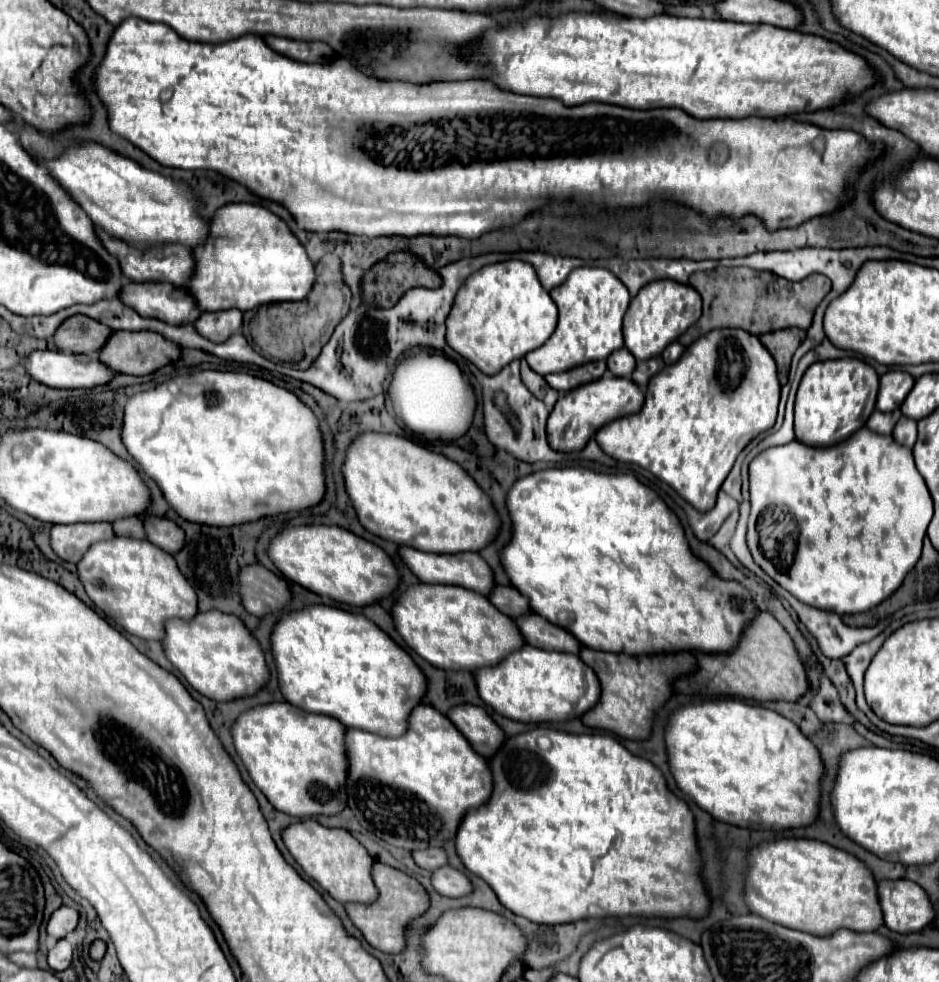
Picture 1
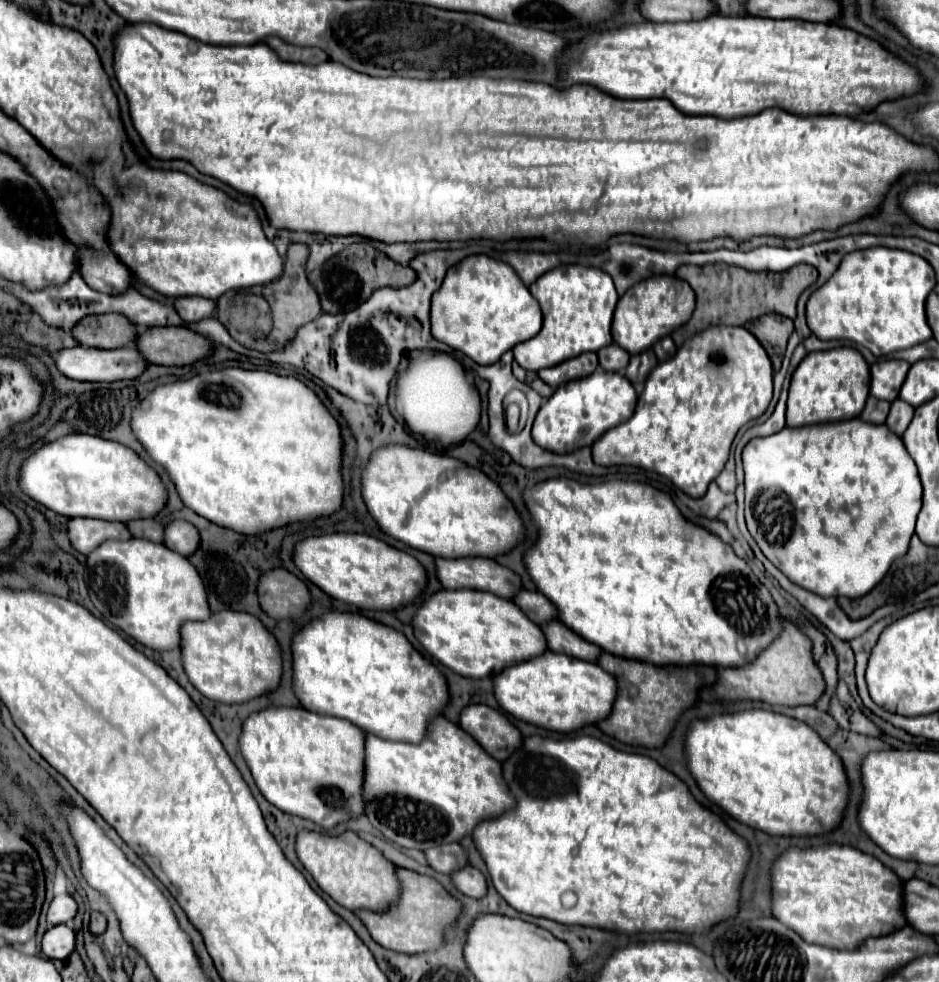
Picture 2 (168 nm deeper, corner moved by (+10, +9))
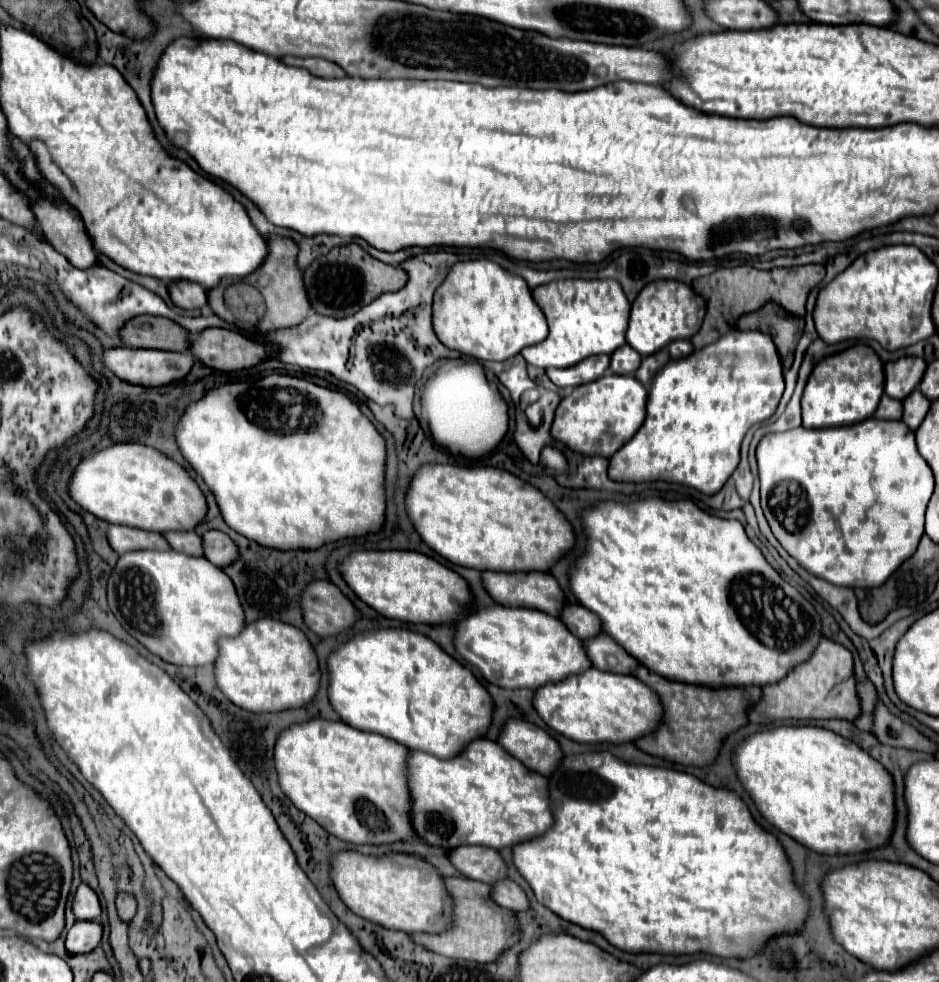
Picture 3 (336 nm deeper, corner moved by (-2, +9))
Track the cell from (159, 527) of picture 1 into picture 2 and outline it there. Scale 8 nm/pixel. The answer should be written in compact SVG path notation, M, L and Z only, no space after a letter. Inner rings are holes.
M170 521L164 527L164 545L184 557L192 553L192 549L196 549L196 541L198 541L196 527L188 521Z

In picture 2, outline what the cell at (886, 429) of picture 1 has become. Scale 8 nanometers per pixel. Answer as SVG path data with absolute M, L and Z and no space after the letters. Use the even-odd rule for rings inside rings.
M868 397L866 407L860 413L860 419L868 421L868 423L884 423L886 421L886 415L888 415L888 409L890 409L890 403L888 401L880 401L880 399Z

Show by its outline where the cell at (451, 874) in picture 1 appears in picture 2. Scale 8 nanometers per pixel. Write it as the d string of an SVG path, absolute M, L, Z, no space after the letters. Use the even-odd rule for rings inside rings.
M466 865L464 869L452 871L452 873L450 873L450 879L452 879L454 887L456 887L460 893L468 895L468 897L480 899L480 897L486 895L486 879L484 879L484 875L482 875L478 869L470 867L470 865Z

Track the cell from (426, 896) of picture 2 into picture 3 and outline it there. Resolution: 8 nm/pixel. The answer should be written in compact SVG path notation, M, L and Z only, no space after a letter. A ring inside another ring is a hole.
M448 877L444 881L454 899L454 925L440 935L410 935L414 941L420 941L420 945L428 945L428 949L444 957L468 959L476 963L494 963L506 949L520 941L520 925L516 913L494 903L494 899L490 897L492 885L466 877Z

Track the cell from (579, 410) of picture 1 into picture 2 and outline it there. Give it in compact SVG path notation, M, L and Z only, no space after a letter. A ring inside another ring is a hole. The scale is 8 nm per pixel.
M600 367L582 379L560 385L554 395L540 407L532 437L534 441L554 453L570 453L578 447L592 445L604 431L628 421L636 407L636 391L632 383L620 373L604 373Z

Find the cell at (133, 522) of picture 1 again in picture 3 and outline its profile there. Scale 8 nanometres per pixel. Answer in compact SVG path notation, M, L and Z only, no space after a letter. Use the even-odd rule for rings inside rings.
M170 531L164 535L174 551L186 553L190 557L202 557L202 539L198 533L176 533Z

